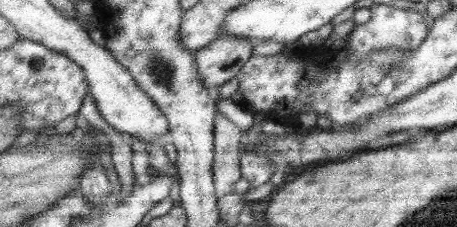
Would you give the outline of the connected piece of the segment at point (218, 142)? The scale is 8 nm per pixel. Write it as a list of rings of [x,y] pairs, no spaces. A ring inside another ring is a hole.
[[[221,112],[216,114],[213,127],[214,191],[217,197],[221,197],[233,192],[241,178],[240,144],[245,132]]]

